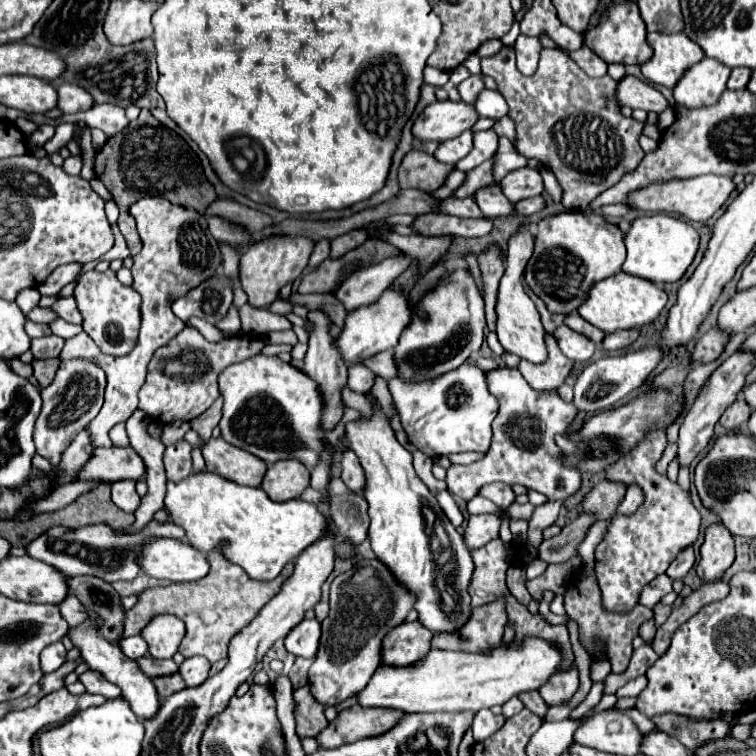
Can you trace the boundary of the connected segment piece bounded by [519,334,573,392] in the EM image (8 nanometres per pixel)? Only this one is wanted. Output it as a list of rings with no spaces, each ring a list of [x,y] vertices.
[[[547,334],[547,350],[549,350],[547,364],[533,366],[523,360],[519,364],[519,372],[523,374],[527,384],[539,392],[555,392],[559,386],[565,384],[573,368],[573,360],[569,360],[567,356],[563,356],[563,352],[559,352],[559,346],[555,344],[555,338],[551,334]]]

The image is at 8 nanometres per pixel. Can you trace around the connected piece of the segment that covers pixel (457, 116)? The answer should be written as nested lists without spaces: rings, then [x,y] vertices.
[[[433,102],[413,124],[413,134],[419,140],[449,140],[465,130],[471,130],[481,116],[473,104],[465,102]]]

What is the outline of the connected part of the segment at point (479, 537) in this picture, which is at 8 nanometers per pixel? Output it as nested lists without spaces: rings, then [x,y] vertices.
[[[501,510],[501,514],[479,514],[471,516],[469,524],[465,528],[465,542],[471,550],[477,550],[499,536],[499,526],[507,516],[507,510]]]

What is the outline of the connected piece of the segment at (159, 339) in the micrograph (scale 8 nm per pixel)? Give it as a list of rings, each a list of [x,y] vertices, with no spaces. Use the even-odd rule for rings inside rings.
[[[145,196],[135,206],[131,206],[131,214],[137,220],[137,232],[143,242],[143,250],[133,256],[133,288],[141,294],[141,332],[139,342],[133,348],[131,354],[115,358],[107,354],[99,354],[99,348],[95,348],[95,342],[87,334],[77,334],[69,340],[65,340],[65,348],[61,352],[61,360],[67,358],[89,358],[99,360],[99,366],[107,372],[107,388],[105,388],[105,404],[101,412],[87,424],[87,432],[91,438],[93,450],[99,446],[111,446],[109,430],[125,422],[133,412],[137,404],[137,392],[143,386],[143,380],[147,376],[147,364],[157,348],[167,344],[175,334],[179,334],[185,328],[185,322],[179,320],[171,312],[169,298],[177,300],[177,296],[185,296],[191,288],[201,284],[203,280],[211,278],[211,274],[217,272],[221,264],[221,252],[215,242],[215,238],[207,230],[207,220],[201,214],[195,214],[189,208],[175,206],[165,198],[157,196]]]

